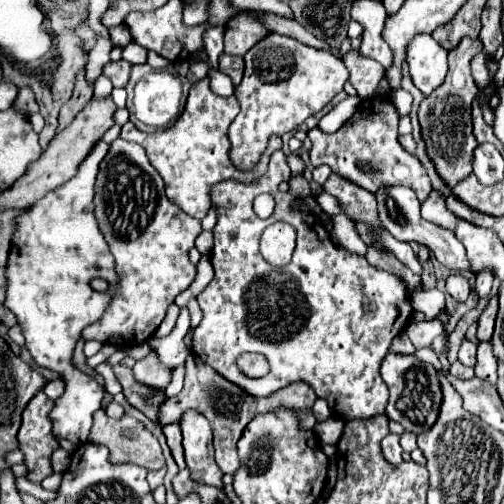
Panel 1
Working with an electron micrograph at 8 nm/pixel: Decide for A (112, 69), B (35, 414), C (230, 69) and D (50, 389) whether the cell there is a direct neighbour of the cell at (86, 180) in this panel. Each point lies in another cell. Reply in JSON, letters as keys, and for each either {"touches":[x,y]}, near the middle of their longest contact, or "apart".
{"A":"apart","B":{"touches":[51,421]},"C":"apart","D":{"touches":[64,388]}}

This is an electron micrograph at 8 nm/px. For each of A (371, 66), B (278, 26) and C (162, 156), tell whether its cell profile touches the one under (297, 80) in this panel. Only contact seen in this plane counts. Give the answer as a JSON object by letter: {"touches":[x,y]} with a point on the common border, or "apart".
{"A":{"touches":[346,67]},"B":{"touches":[300,41]},"C":{"touches":[231,145]}}

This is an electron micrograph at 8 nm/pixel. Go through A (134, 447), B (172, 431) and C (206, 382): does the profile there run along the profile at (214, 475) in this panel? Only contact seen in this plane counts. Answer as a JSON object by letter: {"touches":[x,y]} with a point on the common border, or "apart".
{"A":"apart","B":{"touches":[182,444]},"C":{"touches":[211,434]}}

